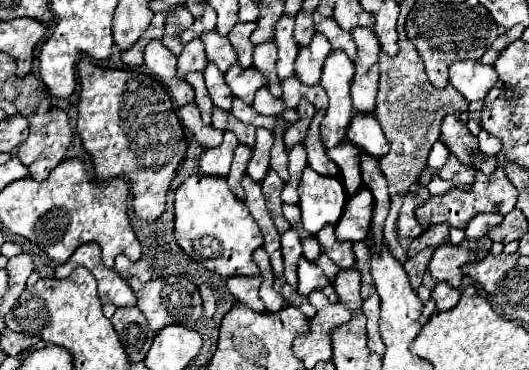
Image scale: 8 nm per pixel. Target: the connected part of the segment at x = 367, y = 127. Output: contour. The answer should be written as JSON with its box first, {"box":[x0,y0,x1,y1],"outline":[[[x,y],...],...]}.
{"box":[347,113,389,159],"outline":[[[355,113],[347,129],[347,139],[375,159],[381,159],[389,151],[389,143],[379,127],[379,121],[373,115]]]}

